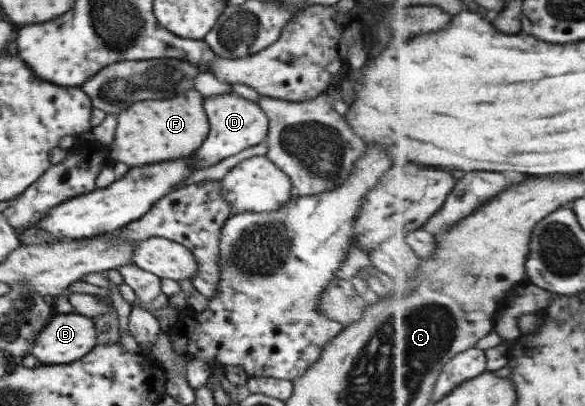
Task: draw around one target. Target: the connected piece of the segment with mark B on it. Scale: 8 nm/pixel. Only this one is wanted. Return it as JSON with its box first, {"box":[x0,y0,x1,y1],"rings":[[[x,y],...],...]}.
{"box":[29,312,96,365],"rings":[[[75,312],[55,313],[37,335],[29,354],[35,357],[37,364],[59,365],[74,362],[82,358],[95,344],[96,331],[91,318]]]}

